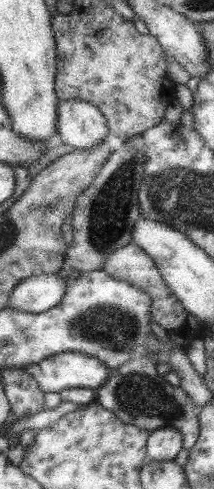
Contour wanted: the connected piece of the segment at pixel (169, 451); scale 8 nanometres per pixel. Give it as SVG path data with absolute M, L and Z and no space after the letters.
M169 427L153 430L146 443L147 461L174 460L182 449L182 435L179 430Z

